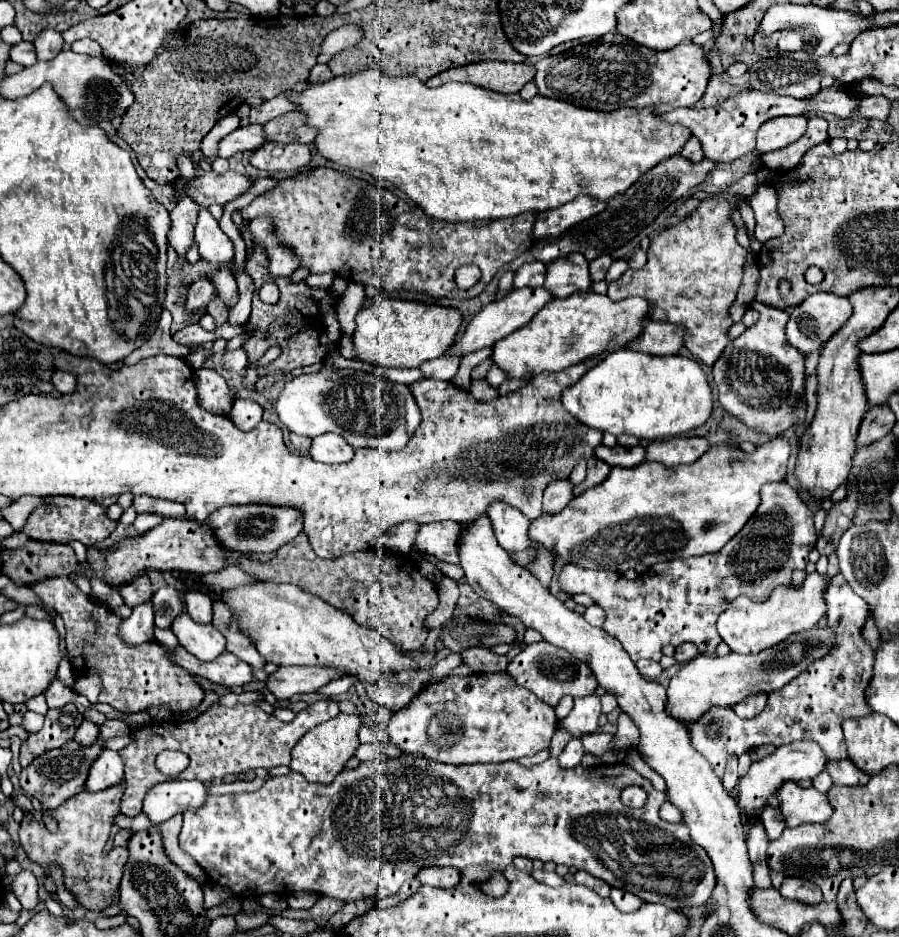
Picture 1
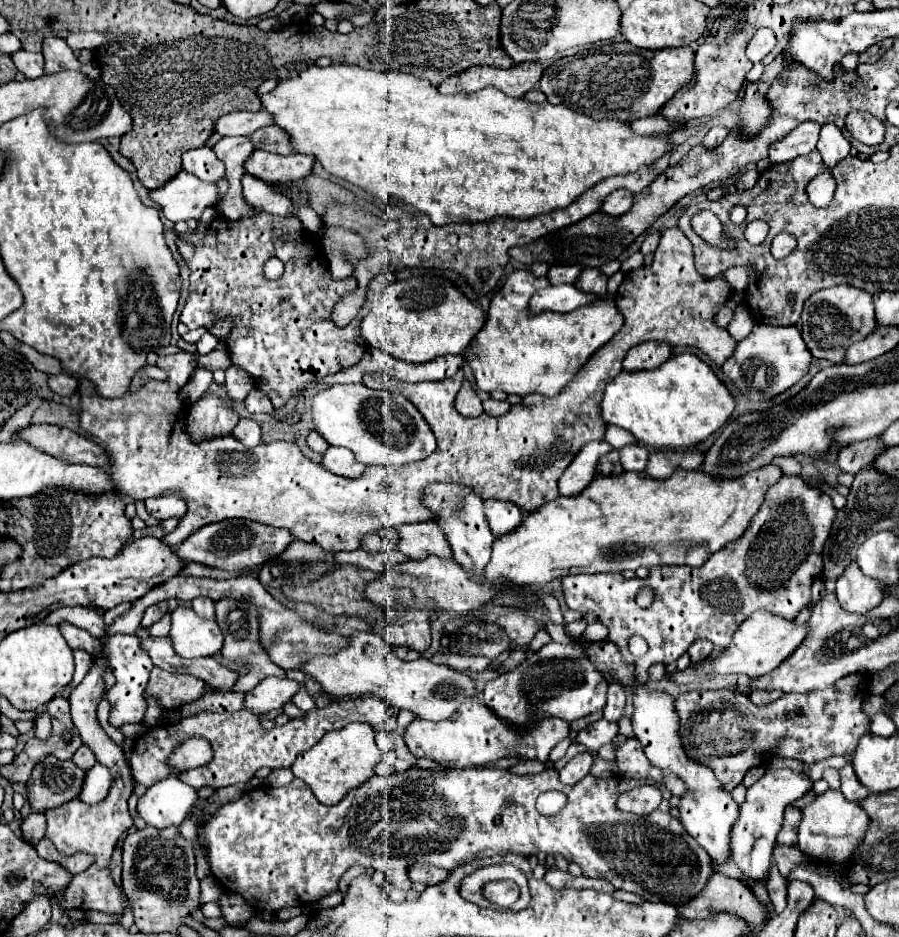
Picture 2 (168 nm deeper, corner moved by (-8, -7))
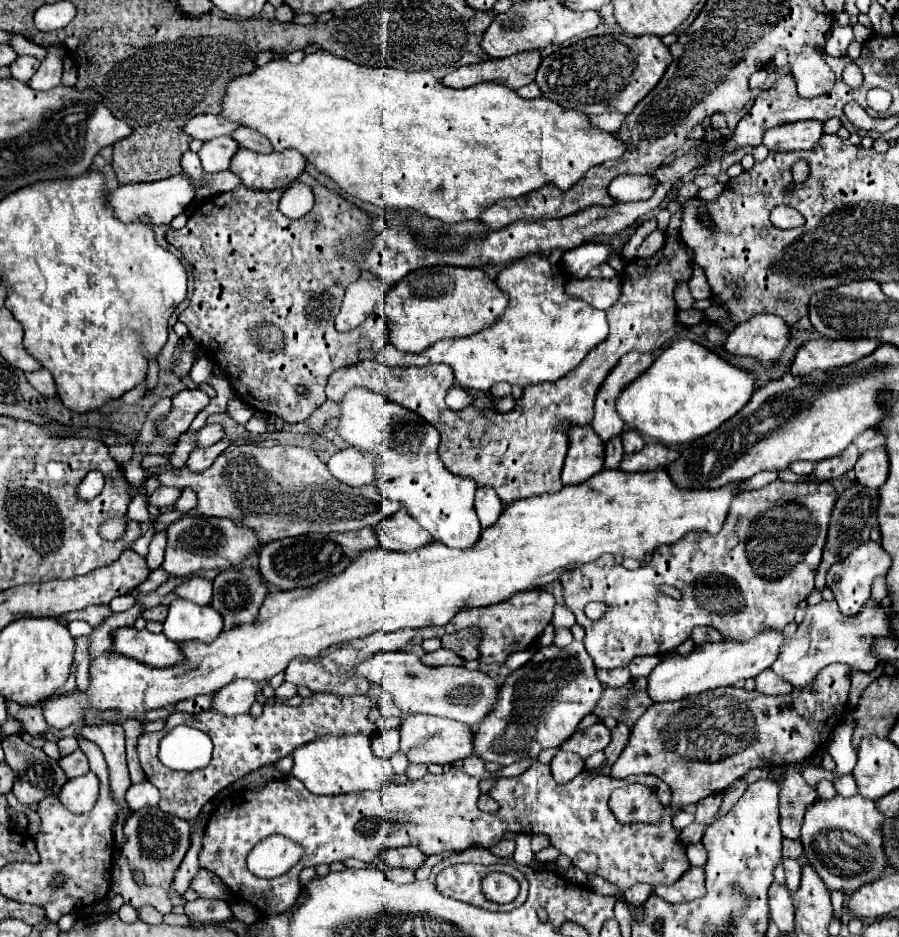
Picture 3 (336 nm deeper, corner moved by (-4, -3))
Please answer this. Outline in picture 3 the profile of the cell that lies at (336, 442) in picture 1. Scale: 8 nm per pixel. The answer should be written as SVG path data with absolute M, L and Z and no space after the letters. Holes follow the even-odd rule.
M342 449L328 461L330 473L352 487L364 487L376 481L376 453L362 453L360 449Z

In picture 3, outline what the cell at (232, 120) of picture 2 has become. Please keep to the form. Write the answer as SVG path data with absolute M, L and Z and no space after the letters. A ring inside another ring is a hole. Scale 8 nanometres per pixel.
M196 115L184 123L184 133L188 133L192 139L210 141L220 135L228 135L238 127L238 123L224 121L216 115Z

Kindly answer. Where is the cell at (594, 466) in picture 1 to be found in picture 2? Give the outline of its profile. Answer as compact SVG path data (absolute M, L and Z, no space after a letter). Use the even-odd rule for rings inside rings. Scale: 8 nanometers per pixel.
M612 451L612 453L604 455L604 457L600 457L600 461L598 461L598 465L596 465L596 477L598 477L598 475L606 475L606 477L620 475L624 469L622 469L622 465L616 465L614 461L620 461L620 459L618 459L618 451Z

